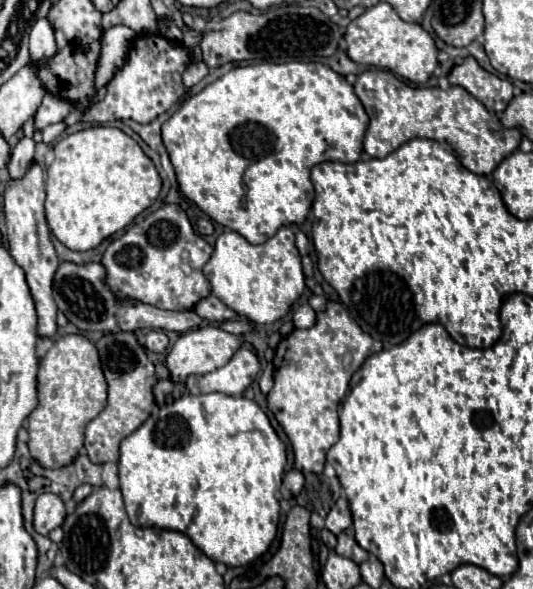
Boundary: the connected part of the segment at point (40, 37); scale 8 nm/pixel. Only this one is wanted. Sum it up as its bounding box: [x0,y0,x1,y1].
[29,19,57,63]

